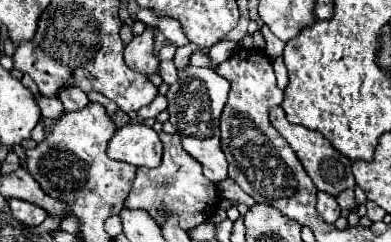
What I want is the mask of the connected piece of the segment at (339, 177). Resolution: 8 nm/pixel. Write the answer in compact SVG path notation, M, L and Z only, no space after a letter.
M280 107L272 109L272 113L270 113L270 123L278 129L278 133L280 133L280 135L290 143L290 147L296 151L298 159L302 161L306 173L310 175L310 179L314 181L314 185L316 185L318 191L326 191L326 193L330 193L330 195L336 197L338 191L346 191L346 189L352 189L352 187L354 187L354 175L352 175L352 171L350 171L350 169L352 169L352 161L346 159L344 155L340 155L340 153L328 143L328 139L326 139L322 133L310 131L310 129L306 129L306 127L302 127L302 125L292 125L292 123L286 119L286 115L284 115L284 111L282 111Z

